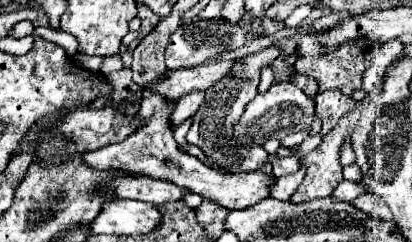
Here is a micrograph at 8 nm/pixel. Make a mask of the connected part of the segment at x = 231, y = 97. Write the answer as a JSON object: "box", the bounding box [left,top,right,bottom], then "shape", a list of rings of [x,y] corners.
{"box":[188,48,282,172],"shape":[[[266,48],[258,54],[252,54],[244,58],[244,66],[234,66],[232,72],[226,76],[226,80],[220,80],[216,86],[206,90],[206,98],[200,104],[198,112],[192,118],[192,128],[188,132],[188,142],[198,146],[210,160],[220,164],[222,172],[254,172],[260,170],[260,166],[268,160],[268,152],[262,146],[254,148],[242,148],[232,142],[232,124],[242,116],[244,106],[258,94],[258,82],[260,82],[260,68],[270,66],[274,58],[282,54],[280,48]]]}

